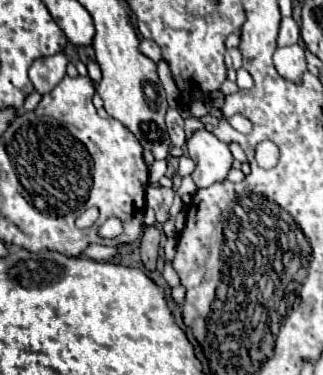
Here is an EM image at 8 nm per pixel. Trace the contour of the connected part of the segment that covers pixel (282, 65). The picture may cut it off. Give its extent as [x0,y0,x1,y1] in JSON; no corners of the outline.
[274,45,306,83]

